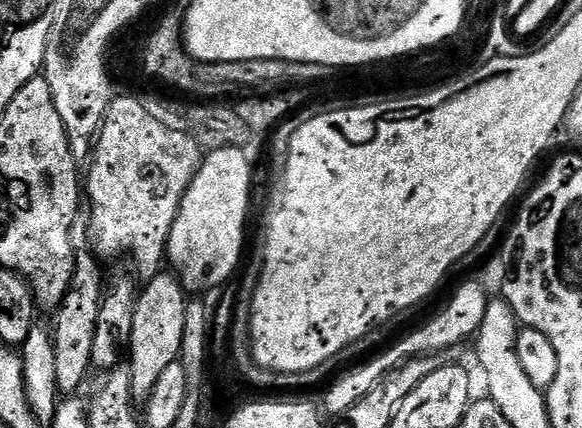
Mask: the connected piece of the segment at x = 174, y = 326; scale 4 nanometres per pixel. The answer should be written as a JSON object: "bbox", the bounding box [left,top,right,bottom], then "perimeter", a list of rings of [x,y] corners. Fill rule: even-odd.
{"bbox":[129,271,188,398],"perimeter":[[[167,271],[157,274],[156,277],[144,287],[143,293],[141,289],[141,292],[138,294],[135,302],[135,310],[133,311],[132,325],[129,332],[129,345],[131,341],[129,393],[132,398],[147,398],[153,391],[153,387],[157,383],[157,379],[161,379],[161,371],[165,371],[165,367],[174,365],[180,360],[188,302],[188,294],[185,292],[183,286],[179,284],[179,278]]]}

